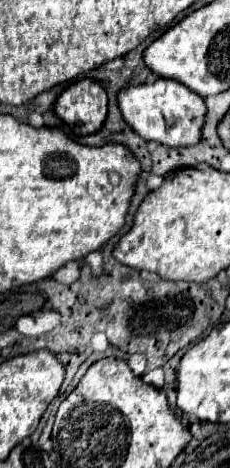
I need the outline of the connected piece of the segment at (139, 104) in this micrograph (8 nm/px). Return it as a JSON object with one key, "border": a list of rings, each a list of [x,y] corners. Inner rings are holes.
{"border":[[[157,78],[151,84],[125,86],[119,90],[117,98],[123,120],[137,132],[143,140],[155,140],[159,144],[177,148],[193,146],[201,140],[201,124],[205,120],[205,102],[195,92],[189,92],[181,82],[171,78]]]}

